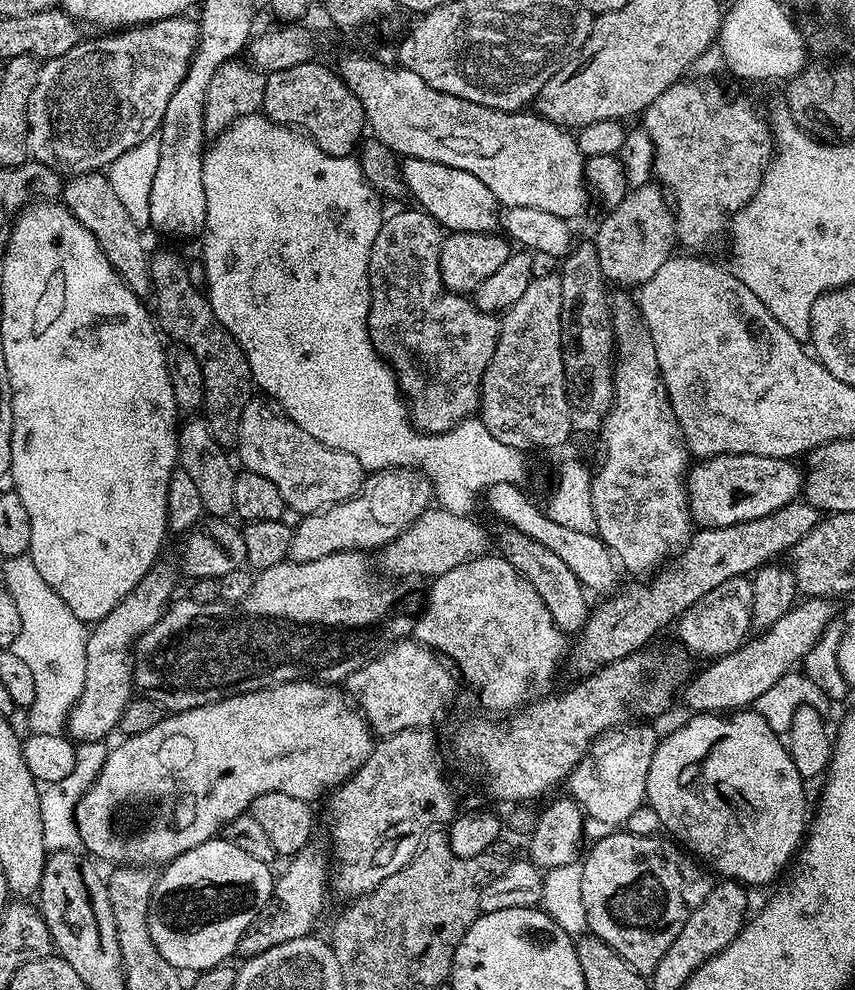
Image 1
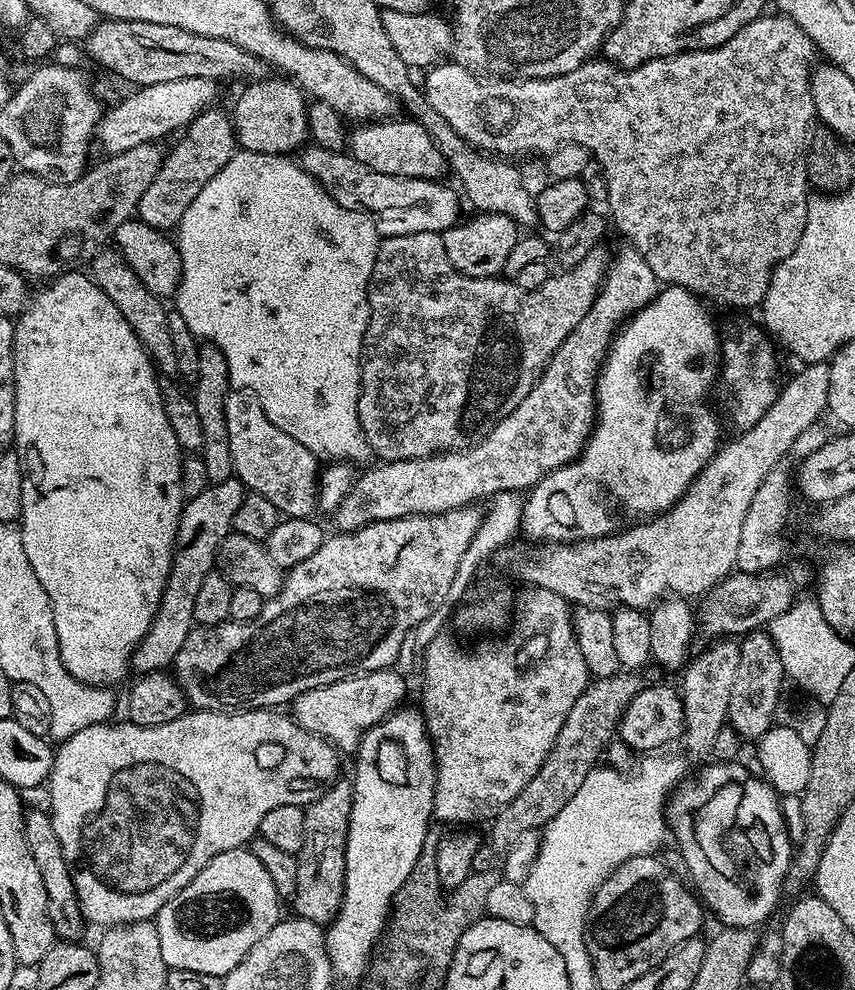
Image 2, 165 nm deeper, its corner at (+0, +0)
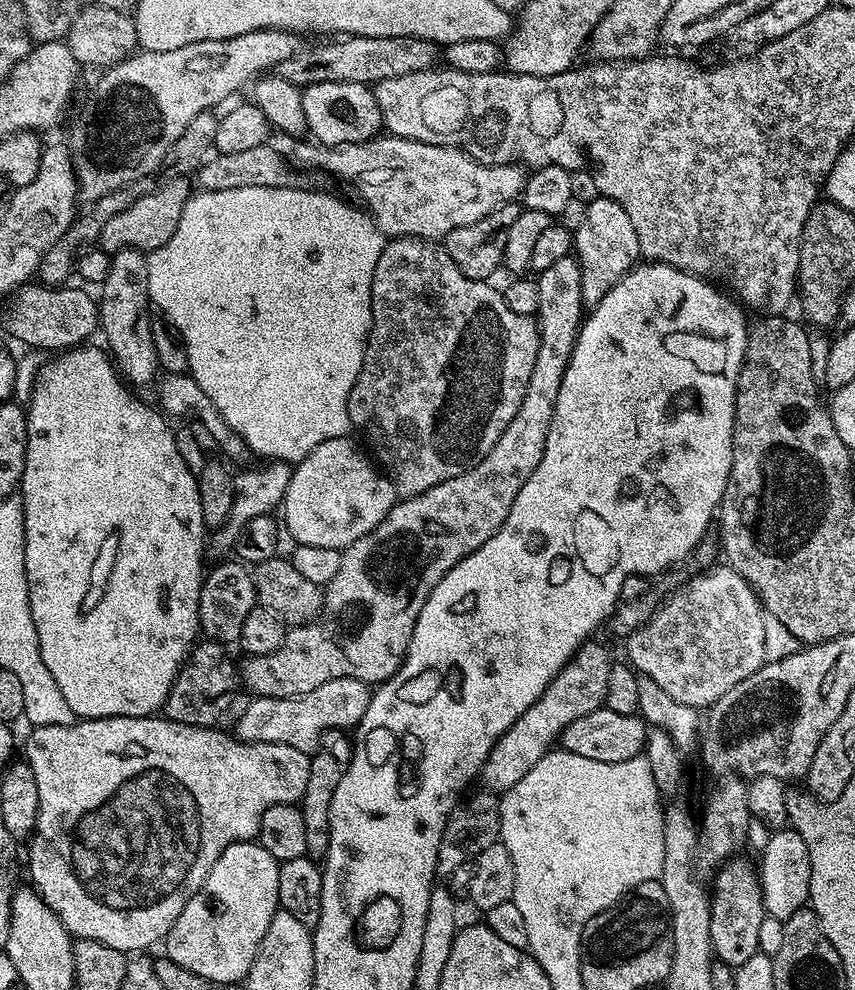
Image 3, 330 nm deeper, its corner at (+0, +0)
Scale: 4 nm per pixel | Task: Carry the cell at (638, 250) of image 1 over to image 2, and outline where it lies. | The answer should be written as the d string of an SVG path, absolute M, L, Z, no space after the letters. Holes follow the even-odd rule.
M423 232L422 234L398 234L386 236L380 241L380 249L374 262L374 270L370 274L368 283L368 305L370 318L366 326L364 340L360 344L360 393L358 394L358 422L364 431L371 455L377 461L413 460L423 456L434 456L437 452L455 452L457 448L470 448L477 440L484 439L488 431L494 427L506 414L510 414L530 394L536 384L536 379L544 372L550 362L554 350L562 346L562 342L586 318L586 310L600 293L600 286L604 283L604 276L608 273L610 252L604 246L598 246L578 262L578 266L567 270L560 270L549 275L546 283L538 286L538 290L524 292L511 279L489 278L479 280L473 276L463 276L446 258L446 246L443 235L439 232ZM512 332L516 335L516 344L520 347L520 364L512 364Z

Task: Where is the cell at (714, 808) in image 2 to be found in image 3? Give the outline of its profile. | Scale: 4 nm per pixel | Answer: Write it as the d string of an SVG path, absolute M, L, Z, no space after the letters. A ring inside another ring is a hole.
M740 858L725 863L715 873L716 881L710 888L710 938L712 950L717 961L729 964L735 970L740 964L760 952L758 932L766 913L763 906L763 894L760 890L758 872L755 867L743 864Z

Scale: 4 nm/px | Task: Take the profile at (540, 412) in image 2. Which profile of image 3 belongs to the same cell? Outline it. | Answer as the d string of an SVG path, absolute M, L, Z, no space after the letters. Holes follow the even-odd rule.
M597 195L595 199L585 203L582 226L574 229L574 255L580 262L582 303L586 306L602 302L608 291L641 259L638 233L626 210L608 196Z

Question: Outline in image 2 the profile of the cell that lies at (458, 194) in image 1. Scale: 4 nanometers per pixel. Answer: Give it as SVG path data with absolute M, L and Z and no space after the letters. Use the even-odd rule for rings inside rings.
M385 118L371 122L360 122L351 129L347 137L347 151L362 166L370 166L370 170L378 170L378 174L391 176L409 176L419 180L436 180L436 172L445 171L445 160L434 146L432 136L414 118Z

